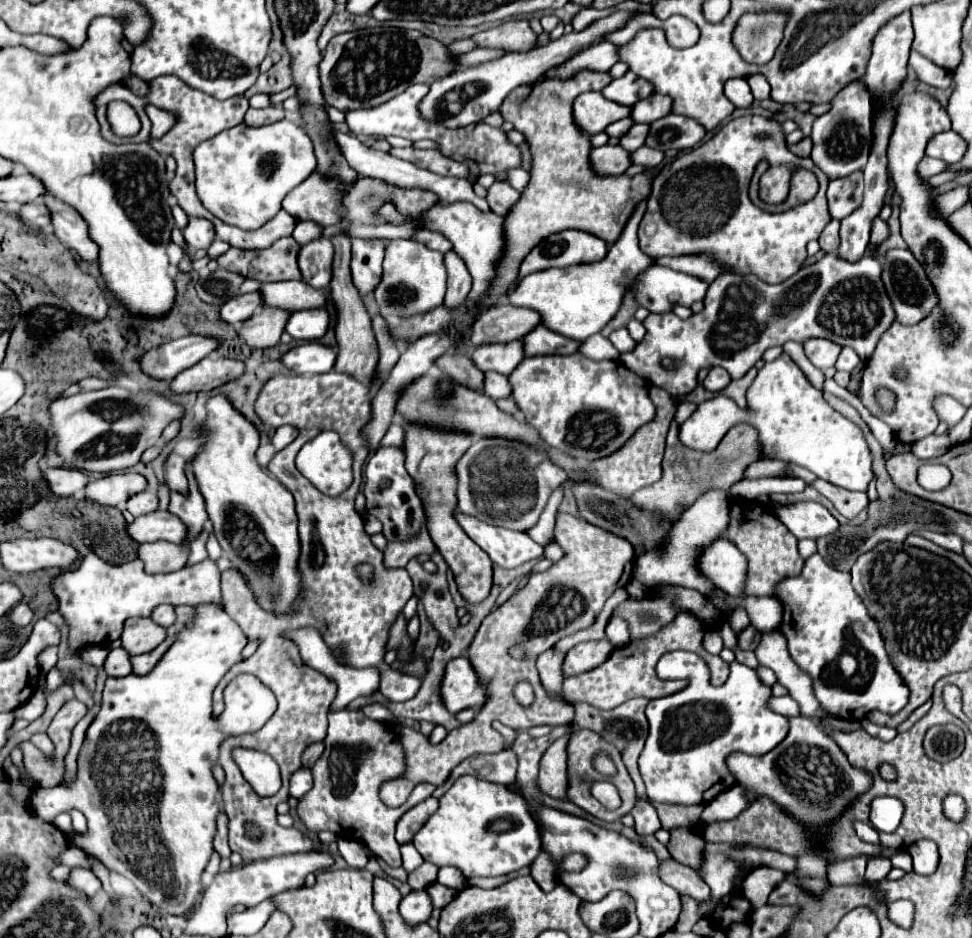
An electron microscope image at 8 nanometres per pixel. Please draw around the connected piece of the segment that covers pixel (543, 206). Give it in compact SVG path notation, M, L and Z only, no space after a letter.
M579 72L575 74L573 78L569 80L539 80L535 82L533 86L521 86L517 90L513 90L513 94L509 94L501 106L501 116L505 120L509 120L513 124L515 130L519 130L523 136L525 136L525 142L529 144L529 150L531 150L531 156L533 156L533 164L531 164L531 170L529 170L529 182L525 186L525 190L521 192L521 198L511 206L511 210L505 214L505 224L503 224L503 238L505 238L505 246L503 246L503 254L501 258L497 260L497 266L495 266L495 278L491 280L491 286L487 290L487 296L483 294L477 302L477 306L481 306L481 310L485 308L493 308L497 306L499 298L505 296L505 292L509 290L509 286L513 284L513 280L517 278L517 270L519 270L519 264L521 260L533 250L533 246L537 246L543 238L547 238L549 234L553 232L563 232L563 230L569 230L569 228L575 228L575 230L583 230L583 232L589 232L589 234L595 234L599 238L603 238L607 244L613 244L627 218L631 216L635 204L641 200L641 198L647 198L649 196L649 190L651 190L651 176L647 172L643 174L637 174L633 178L621 174L621 176L609 176L609 178L601 178L597 176L591 166L589 166L589 150L591 150L591 144L589 144L589 136L587 134L581 134L577 130L577 126L573 126L573 98L577 98L579 94L587 92L587 90L601 90L603 86L607 86L611 82L609 74L607 72Z

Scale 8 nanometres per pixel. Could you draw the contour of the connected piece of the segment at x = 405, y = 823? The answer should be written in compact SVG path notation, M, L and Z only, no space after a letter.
M427 798L423 802L419 802L417 806L413 806L411 810L407 810L401 820L397 822L397 842L411 842L415 832L427 822L427 818L437 810L437 800L435 798Z

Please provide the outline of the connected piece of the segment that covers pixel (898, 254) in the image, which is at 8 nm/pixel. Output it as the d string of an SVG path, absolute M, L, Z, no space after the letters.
M887 250L887 254L881 260L883 266L883 284L885 292L893 304L895 310L895 322L899 324L917 324L929 310L933 308L933 302L937 302L937 296L933 294L933 286L927 282L925 270L915 260L911 250Z

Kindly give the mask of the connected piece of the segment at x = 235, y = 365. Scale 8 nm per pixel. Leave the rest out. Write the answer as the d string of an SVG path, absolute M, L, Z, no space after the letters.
M203 358L195 366L179 372L171 382L169 390L173 394L187 394L187 392L209 392L213 388L219 388L225 384L231 376L243 374L245 364L229 358L209 360Z

